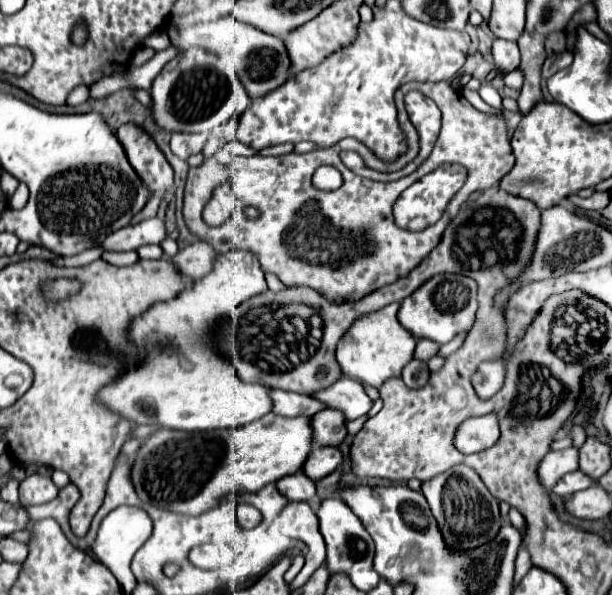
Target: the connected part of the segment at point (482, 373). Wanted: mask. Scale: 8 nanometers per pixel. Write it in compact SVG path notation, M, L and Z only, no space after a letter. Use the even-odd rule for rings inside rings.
M482 362L478 372L472 376L472 386L478 398L492 398L504 384L504 366L502 362Z

